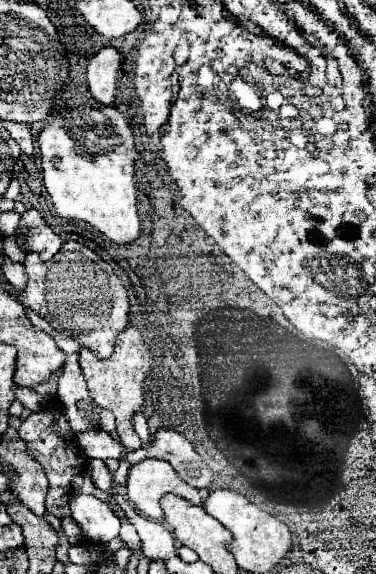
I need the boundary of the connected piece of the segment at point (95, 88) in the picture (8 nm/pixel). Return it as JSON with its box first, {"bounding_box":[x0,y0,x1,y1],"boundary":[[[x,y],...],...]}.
{"bounding_box":[87,48,119,106],"boundary":[[[101,48],[87,64],[87,86],[91,94],[111,106],[115,100],[115,80],[119,70],[119,52],[115,48]]]}

